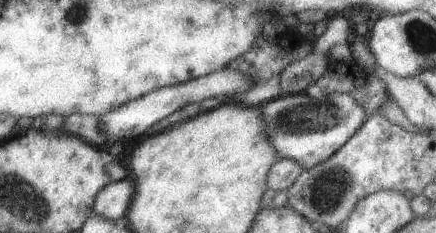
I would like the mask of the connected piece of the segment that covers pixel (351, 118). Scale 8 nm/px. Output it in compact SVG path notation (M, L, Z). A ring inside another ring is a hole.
M305 92L281 96L265 103L261 111L261 119L265 119L265 131L275 151L279 153L279 159L295 159L303 165L304 170L324 163L336 155L361 130L369 117L361 103L349 93L333 93L319 100L309 97Z

